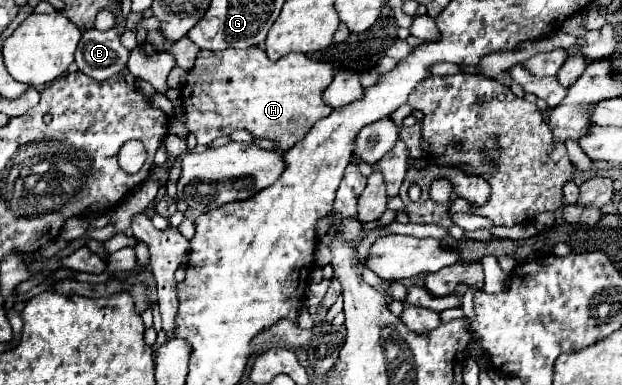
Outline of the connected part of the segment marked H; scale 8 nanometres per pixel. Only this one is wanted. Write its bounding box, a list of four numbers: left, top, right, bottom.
[181,47,335,153]

